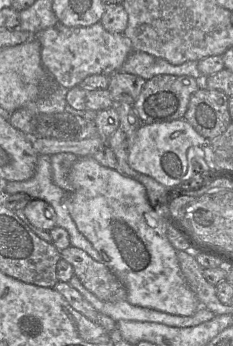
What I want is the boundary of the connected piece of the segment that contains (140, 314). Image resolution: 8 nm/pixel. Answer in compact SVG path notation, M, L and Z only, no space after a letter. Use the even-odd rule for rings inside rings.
M73 275L68 281L83 297L99 312L111 317L115 321L130 320L140 322L155 322L172 327L192 327L213 319L216 314L205 307L201 307L191 316L173 315L158 310L132 305L127 301L106 302L100 300L84 287L79 278Z

